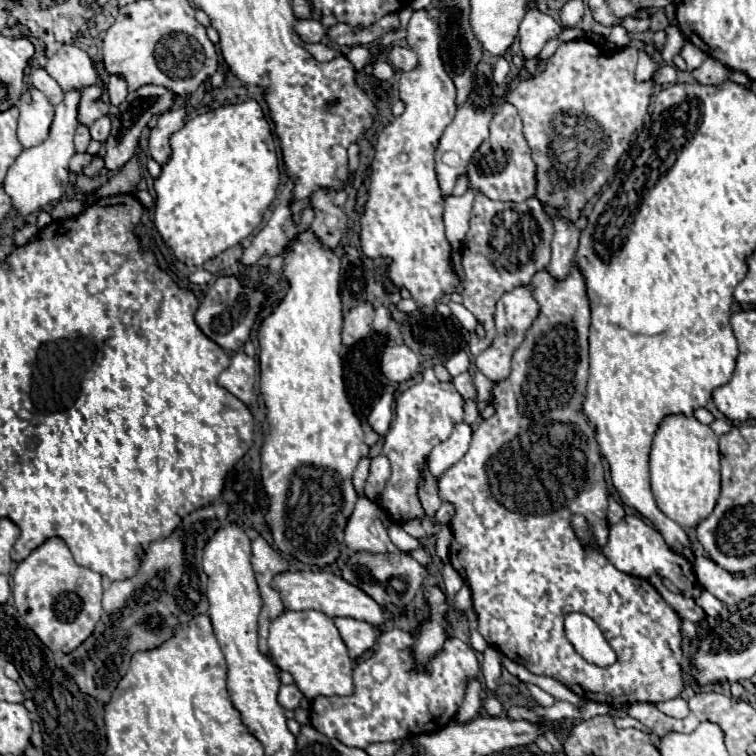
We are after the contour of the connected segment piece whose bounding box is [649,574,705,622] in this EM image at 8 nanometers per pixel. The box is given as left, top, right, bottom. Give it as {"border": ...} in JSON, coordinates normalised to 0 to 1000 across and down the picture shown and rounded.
{"border":[[[861,762],[858,770],[866,775],[866,780],[872,780],[872,786],[877,788],[877,794],[893,804],[893,810],[903,817],[903,820],[917,820],[917,823],[930,823],[933,812],[927,804],[922,804],[922,799],[914,794],[914,791],[906,791],[903,786],[890,786],[880,778],[874,762]]]}

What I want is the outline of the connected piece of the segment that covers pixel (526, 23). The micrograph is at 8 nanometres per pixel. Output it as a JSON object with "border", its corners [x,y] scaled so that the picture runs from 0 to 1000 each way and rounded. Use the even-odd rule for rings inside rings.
{"border":[[[697,13],[689,34],[687,34],[687,56],[689,56],[689,69],[692,79],[705,79],[710,71],[718,66],[721,56],[742,42],[739,32],[710,13]]]}

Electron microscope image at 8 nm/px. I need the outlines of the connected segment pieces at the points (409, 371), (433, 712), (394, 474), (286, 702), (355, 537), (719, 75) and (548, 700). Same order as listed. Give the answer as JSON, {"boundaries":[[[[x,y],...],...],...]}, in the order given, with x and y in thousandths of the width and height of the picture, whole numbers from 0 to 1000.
{"boundaries":[[[[520,458],[509,460],[504,471],[504,489],[517,505],[533,505],[541,503],[552,489],[557,479],[546,463],[538,458]]],[[[517,831],[507,836],[491,860],[491,865],[480,873],[472,876],[467,886],[467,899],[470,899],[470,915],[464,921],[419,921],[411,931],[409,939],[409,952],[417,966],[435,976],[446,976],[456,987],[467,989],[485,989],[493,981],[520,981],[528,976],[541,976],[541,974],[554,974],[554,971],[570,971],[586,966],[591,960],[607,934],[612,931],[615,923],[615,910],[623,899],[634,897],[634,876],[628,868],[628,860],[610,849],[602,841],[591,841],[586,857],[565,876],[565,878],[552,878],[549,870],[549,839]]],[[[565,487],[560,500],[544,513],[533,516],[522,526],[522,556],[509,574],[507,601],[517,611],[517,632],[504,653],[504,672],[517,683],[522,693],[536,693],[544,685],[562,683],[552,659],[552,638],[557,614],[581,585],[591,582],[599,563],[612,557],[612,526],[597,505],[581,505],[575,492]]],[[[382,905],[382,907],[372,907],[372,913],[369,913],[369,931],[374,934],[374,937],[380,937],[380,939],[390,939],[393,934],[396,934],[396,929],[398,929],[398,923],[401,923],[401,918],[398,918],[398,913],[390,907],[390,905]]],[[[475,656],[470,675],[456,696],[456,720],[470,728],[485,730],[522,730],[525,722],[515,714],[512,697],[504,688],[505,677],[497,664]]],[[[935,77],[935,79],[933,79],[922,93],[917,93],[911,101],[914,101],[917,106],[922,106],[925,111],[933,111],[933,114],[948,114],[948,111],[956,111],[956,108],[964,106],[962,90],[959,90],[954,82],[943,79],[943,77]]],[[[697,905],[697,910],[700,910],[702,921],[705,921],[716,934],[731,934],[731,931],[737,929],[737,923],[734,923],[734,921],[729,921],[729,918],[718,915],[716,910],[710,910],[710,907],[705,907],[705,905]]]]}

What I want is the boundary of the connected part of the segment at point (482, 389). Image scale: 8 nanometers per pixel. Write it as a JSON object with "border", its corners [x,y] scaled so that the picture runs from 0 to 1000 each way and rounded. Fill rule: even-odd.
{"border":[[[628,489],[626,495],[626,503],[628,503],[628,511],[631,511],[631,526],[634,526],[634,542],[639,542],[647,532],[649,532],[649,516],[652,516],[652,505],[636,495],[634,489]]]}

